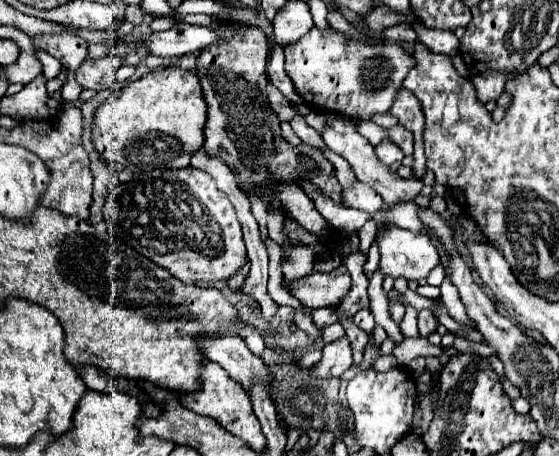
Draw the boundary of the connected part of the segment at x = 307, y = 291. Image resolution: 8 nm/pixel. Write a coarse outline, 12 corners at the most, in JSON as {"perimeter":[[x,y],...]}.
{"perimeter":[[340,265],[291,285],[303,305],[321,309],[341,303],[351,275]]}

